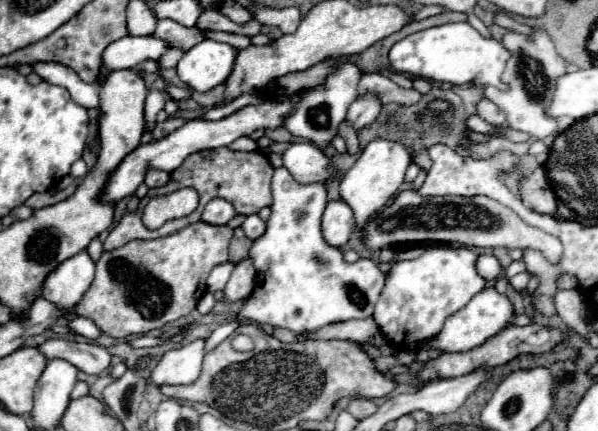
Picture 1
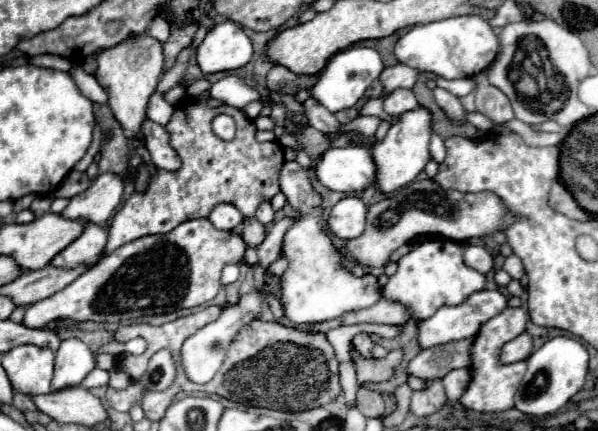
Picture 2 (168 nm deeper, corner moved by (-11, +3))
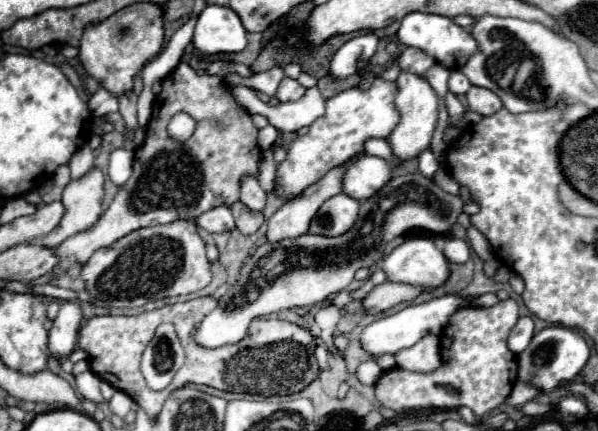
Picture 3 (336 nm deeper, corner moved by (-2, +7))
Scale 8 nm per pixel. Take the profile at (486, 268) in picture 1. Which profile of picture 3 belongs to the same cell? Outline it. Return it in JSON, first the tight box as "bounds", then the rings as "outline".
{"bounds":[443,237,471,263],"outline":[[[445,237],[443,241],[443,255],[449,263],[465,263],[471,257],[469,243],[459,237]]]}

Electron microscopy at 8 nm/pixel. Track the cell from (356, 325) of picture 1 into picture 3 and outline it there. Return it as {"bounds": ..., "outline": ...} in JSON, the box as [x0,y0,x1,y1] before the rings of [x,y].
{"bounds":[365,283,423,315],"outline":[[[381,283],[377,285],[367,297],[365,297],[365,309],[373,315],[387,311],[399,303],[409,303],[413,301],[423,289],[417,285],[407,285],[407,283]]]}

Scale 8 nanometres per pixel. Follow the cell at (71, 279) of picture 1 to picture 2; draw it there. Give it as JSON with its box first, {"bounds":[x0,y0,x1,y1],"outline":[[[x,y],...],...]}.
{"bounds":[52,223,106,269],"outline":[[[88,223],[84,233],[72,243],[68,245],[68,249],[64,249],[62,253],[58,253],[52,259],[54,267],[60,269],[74,269],[74,267],[94,267],[102,257],[104,257],[104,247],[106,247],[106,231],[100,229],[98,225]]]}

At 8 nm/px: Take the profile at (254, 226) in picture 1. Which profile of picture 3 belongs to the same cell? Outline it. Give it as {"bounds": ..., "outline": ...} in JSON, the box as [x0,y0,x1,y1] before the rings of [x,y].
{"bounds":[239,175,267,211],"outline":[[[243,175],[241,189],[239,189],[239,201],[243,205],[247,205],[251,211],[263,211],[263,207],[265,207],[263,197],[267,197],[267,193],[261,189],[257,177]]]}

